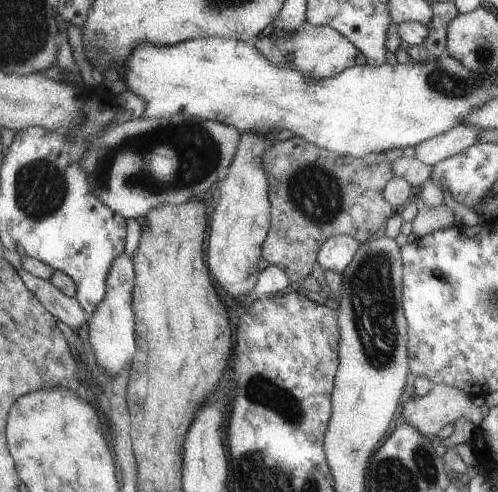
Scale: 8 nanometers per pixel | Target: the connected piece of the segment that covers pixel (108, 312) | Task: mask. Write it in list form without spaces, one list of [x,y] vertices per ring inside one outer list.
[[[122,254],[109,270],[108,293],[101,305],[88,318],[88,336],[90,346],[95,354],[97,366],[104,370],[106,378],[116,376],[122,368],[130,365],[136,350],[136,322],[132,309],[133,289],[135,286],[135,267],[128,255]]]

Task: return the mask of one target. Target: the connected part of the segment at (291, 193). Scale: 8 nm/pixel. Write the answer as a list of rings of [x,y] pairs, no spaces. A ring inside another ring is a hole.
[[[292,136],[286,141],[274,142],[273,148],[266,150],[263,162],[269,180],[272,224],[269,236],[265,238],[262,258],[284,270],[291,282],[300,283],[312,272],[316,254],[325,240],[334,235],[348,235],[364,243],[370,236],[376,236],[394,210],[391,204],[386,204],[384,197],[384,186],[393,178],[392,161],[385,153],[368,154],[366,158],[342,156],[306,142],[302,137]]]

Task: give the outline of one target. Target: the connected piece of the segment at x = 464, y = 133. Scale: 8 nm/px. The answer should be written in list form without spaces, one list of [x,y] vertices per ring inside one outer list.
[[[461,124],[449,133],[430,138],[426,144],[421,145],[419,150],[422,156],[422,164],[434,165],[441,161],[441,158],[448,158],[474,146],[480,141],[482,129],[476,126]]]

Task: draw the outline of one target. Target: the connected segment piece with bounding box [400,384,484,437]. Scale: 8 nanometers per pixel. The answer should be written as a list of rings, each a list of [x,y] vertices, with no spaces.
[[[433,385],[428,394],[414,400],[414,410],[400,420],[410,422],[426,437],[436,437],[438,431],[458,418],[471,420],[475,426],[482,423],[481,407],[472,404],[472,398],[464,388],[456,385]]]

